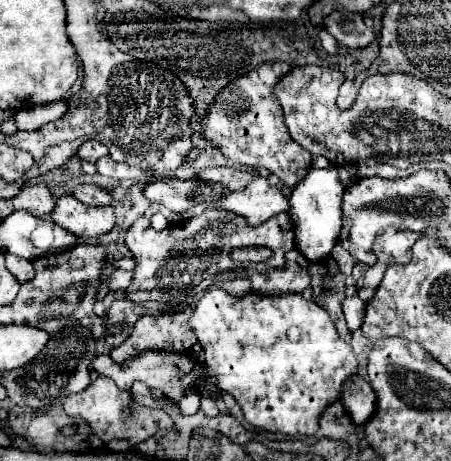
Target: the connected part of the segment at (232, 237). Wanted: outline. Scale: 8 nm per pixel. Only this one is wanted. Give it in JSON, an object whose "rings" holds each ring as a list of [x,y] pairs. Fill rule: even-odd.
{"rings":[[[205,212],[187,220],[185,224],[171,224],[157,232],[147,226],[147,218],[139,218],[125,234],[125,244],[133,254],[135,268],[133,280],[125,290],[125,296],[133,302],[157,300],[169,302],[179,294],[187,294],[193,286],[201,284],[207,276],[227,272],[237,264],[231,260],[231,250],[245,246],[267,246],[273,252],[271,262],[281,262],[285,252],[295,248],[295,232],[287,214],[273,216],[257,228],[245,228],[245,220],[239,216],[225,216],[223,212]],[[219,264],[223,270],[219,270]]]}

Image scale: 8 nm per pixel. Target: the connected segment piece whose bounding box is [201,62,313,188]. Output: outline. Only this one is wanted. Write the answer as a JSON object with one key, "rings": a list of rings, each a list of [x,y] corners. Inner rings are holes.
{"rings":[[[277,62],[275,82],[263,82],[257,70],[251,70],[229,82],[217,94],[215,104],[209,108],[209,114],[201,120],[201,138],[207,140],[213,148],[221,150],[233,162],[253,168],[267,168],[271,174],[277,174],[285,186],[295,188],[311,168],[313,156],[289,136],[281,106],[277,106],[277,98],[273,94],[273,86],[289,70],[289,64]]]}

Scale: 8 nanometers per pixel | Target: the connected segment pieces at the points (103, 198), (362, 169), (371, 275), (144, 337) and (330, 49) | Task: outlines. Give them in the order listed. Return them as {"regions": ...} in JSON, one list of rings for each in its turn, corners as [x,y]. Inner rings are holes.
{"regions":[[[[83,184],[83,186],[77,186],[73,190],[73,196],[87,204],[87,206],[107,206],[111,204],[111,192],[107,188],[101,188],[101,186],[93,186],[93,184]]],[[[373,158],[363,160],[363,162],[359,162],[357,166],[359,166],[359,174],[361,174],[361,178],[369,178],[369,176],[399,178],[399,176],[403,176],[403,172],[405,172],[405,174],[411,174],[411,172],[415,172],[415,170],[419,170],[419,168],[423,168],[423,164],[415,164],[415,166],[411,166],[409,170],[397,170],[397,168],[389,166],[389,164],[377,162],[377,160],[373,160]]],[[[377,260],[377,264],[375,266],[371,266],[367,272],[365,272],[365,276],[363,276],[363,282],[361,282],[361,286],[359,286],[359,298],[361,300],[369,300],[369,292],[375,292],[377,290],[377,284],[381,282],[381,276],[385,274],[385,268],[387,268],[387,264],[389,264],[389,260]]],[[[185,308],[179,312],[164,312],[157,316],[143,316],[135,324],[135,332],[121,344],[121,348],[111,350],[111,358],[119,364],[145,350],[164,350],[177,354],[187,353],[197,342],[197,337],[189,328],[189,318],[195,308]]],[[[322,29],[319,32],[319,39],[321,42],[321,46],[323,46],[323,49],[327,53],[331,55],[336,55],[338,53],[338,50],[339,50],[338,43],[335,40],[335,38],[333,38],[333,36],[331,36],[331,34],[327,32],[327,30]]]]}

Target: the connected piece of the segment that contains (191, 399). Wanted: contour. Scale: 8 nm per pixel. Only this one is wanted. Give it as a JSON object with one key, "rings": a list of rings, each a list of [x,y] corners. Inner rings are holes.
{"rings":[[[187,392],[187,396],[183,396],[175,404],[179,406],[181,414],[195,414],[199,410],[199,402],[201,402],[201,396],[197,392]]]}

